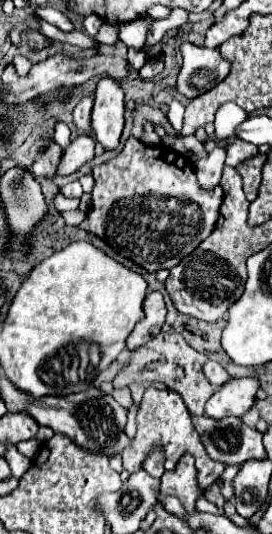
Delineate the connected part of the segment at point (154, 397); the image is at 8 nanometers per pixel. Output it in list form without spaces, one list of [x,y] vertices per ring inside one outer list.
[[[147,388],[145,396],[143,396],[143,402],[139,406],[139,414],[137,414],[137,434],[133,438],[133,446],[129,446],[129,450],[123,450],[123,466],[129,470],[129,472],[139,472],[141,470],[141,464],[145,462],[145,458],[149,456],[149,450],[153,450],[155,446],[163,450],[165,454],[165,470],[173,470],[173,466],[177,464],[177,460],[185,454],[185,452],[191,452],[195,456],[195,466],[199,470],[199,482],[201,482],[201,488],[209,488],[213,482],[219,480],[219,476],[223,474],[225,466],[221,462],[215,462],[209,458],[203,442],[201,442],[201,436],[199,432],[195,430],[193,422],[191,422],[191,414],[181,398],[179,392],[175,390],[169,390],[169,388]]]

